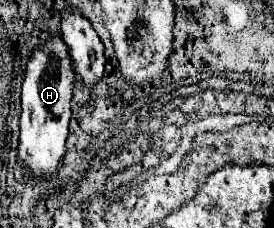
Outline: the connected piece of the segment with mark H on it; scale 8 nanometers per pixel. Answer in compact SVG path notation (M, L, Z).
M60 34L50 36L40 48L36 48L30 54L22 84L18 154L24 160L24 166L28 166L34 176L56 172L62 162L62 156L66 154L70 100L74 92L74 82L76 74L72 72L72 58L68 58L68 46L60 38Z

